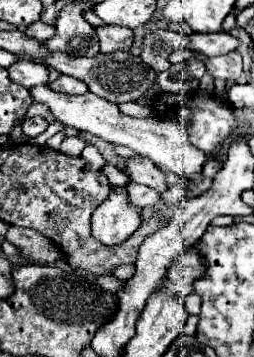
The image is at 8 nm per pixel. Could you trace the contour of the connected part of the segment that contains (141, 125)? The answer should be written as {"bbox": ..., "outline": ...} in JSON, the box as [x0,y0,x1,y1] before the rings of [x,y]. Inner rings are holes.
{"bbox":[30,85,204,181],"outline":[[[36,85],[30,87],[32,103],[44,103],[50,113],[54,115],[56,121],[62,125],[70,125],[78,131],[88,131],[92,135],[98,135],[110,143],[120,143],[130,149],[134,149],[138,155],[150,157],[162,171],[174,173],[174,175],[184,175],[190,181],[202,177],[202,167],[204,167],[204,153],[186,139],[186,129],[178,127],[178,123],[162,121],[156,117],[148,119],[136,119],[136,117],[126,117],[118,111],[118,105],[102,99],[100,95],[94,93],[84,93],[84,95],[66,95],[52,91],[48,85]]]}

